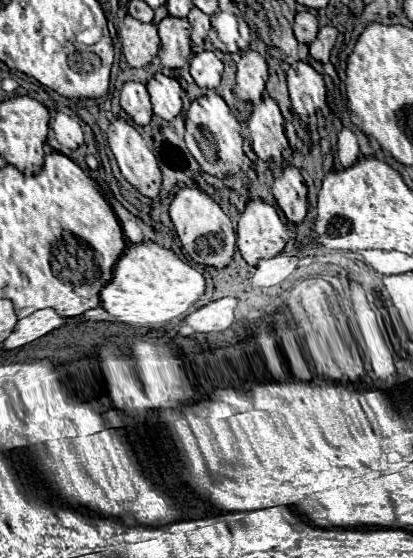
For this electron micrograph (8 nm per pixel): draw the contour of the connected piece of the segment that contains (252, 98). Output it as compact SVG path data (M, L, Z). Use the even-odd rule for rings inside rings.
M246 50L238 62L236 72L236 94L252 104L262 102L264 84L268 80L268 64L256 50Z

